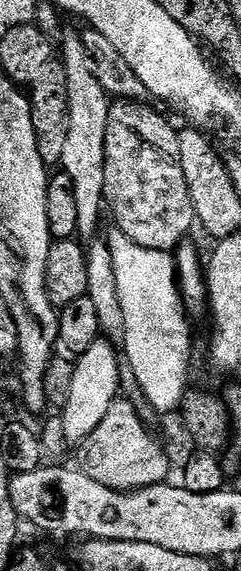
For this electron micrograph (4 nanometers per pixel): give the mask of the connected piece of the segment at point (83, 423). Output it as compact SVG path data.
M98 340L91 344L91 348L87 348L87 352L76 355L73 362L75 376L71 380L71 396L67 400L67 408L59 414L61 430L69 442L80 444L87 436L95 434L99 424L103 424L103 416L107 416L113 403L118 401L117 389L122 389L123 386L121 381L123 362L118 349L116 352L113 346L112 341Z

